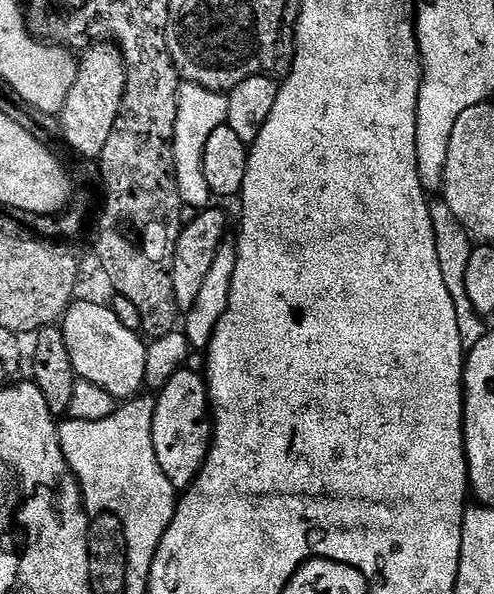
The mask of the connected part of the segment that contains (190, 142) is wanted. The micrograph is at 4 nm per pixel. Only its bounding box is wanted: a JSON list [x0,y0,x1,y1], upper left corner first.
[172,82,228,208]

